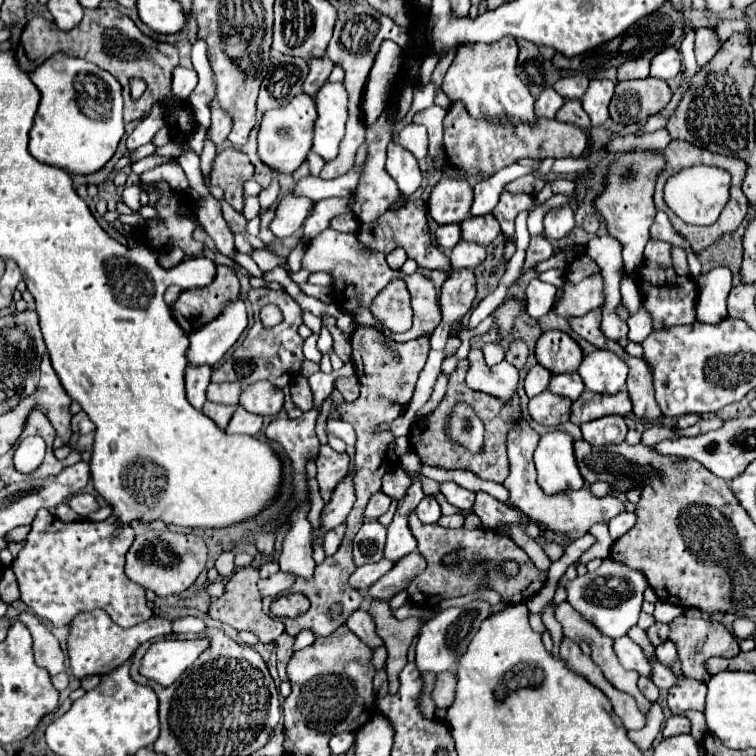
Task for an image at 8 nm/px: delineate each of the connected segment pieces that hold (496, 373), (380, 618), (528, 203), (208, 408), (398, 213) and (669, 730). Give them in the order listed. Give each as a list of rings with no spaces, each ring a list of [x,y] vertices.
[[[471,348],[468,354],[470,367],[466,374],[466,384],[471,390],[487,392],[501,400],[509,400],[517,390],[519,372],[509,362],[501,362],[497,366],[487,366],[480,349]]]
[[[371,600],[367,610],[373,616],[375,632],[385,642],[387,648],[387,674],[389,674],[389,692],[395,694],[399,690],[397,674],[407,664],[407,650],[413,638],[419,634],[423,620],[421,618],[405,618],[395,620],[389,610],[389,602],[385,600]]]
[[[503,192],[499,204],[493,210],[493,216],[497,218],[497,222],[501,224],[501,234],[503,234],[503,242],[509,242],[513,238],[515,232],[515,218],[519,212],[531,212],[535,210],[539,204],[535,202],[535,198],[527,192]]]
[[[205,402],[205,406],[203,406],[203,414],[209,416],[221,430],[227,428],[235,410],[237,410],[237,406],[225,406],[225,404],[215,404],[215,402]]]
[[[407,200],[401,208],[397,210],[389,210],[385,212],[379,220],[371,222],[371,224],[361,224],[359,226],[359,232],[357,232],[357,240],[373,250],[373,252],[381,252],[381,254],[387,255],[394,248],[403,248],[409,258],[417,260],[417,264],[421,268],[439,268],[439,270],[445,270],[449,272],[451,266],[449,266],[449,258],[445,252],[441,252],[439,248],[435,248],[431,244],[431,236],[429,236],[429,224],[427,224],[427,216],[425,216],[425,202],[423,200]]]
[[[671,716],[663,728],[663,738],[671,738],[671,736],[679,736],[679,734],[687,734],[691,728],[691,722],[685,716]]]

